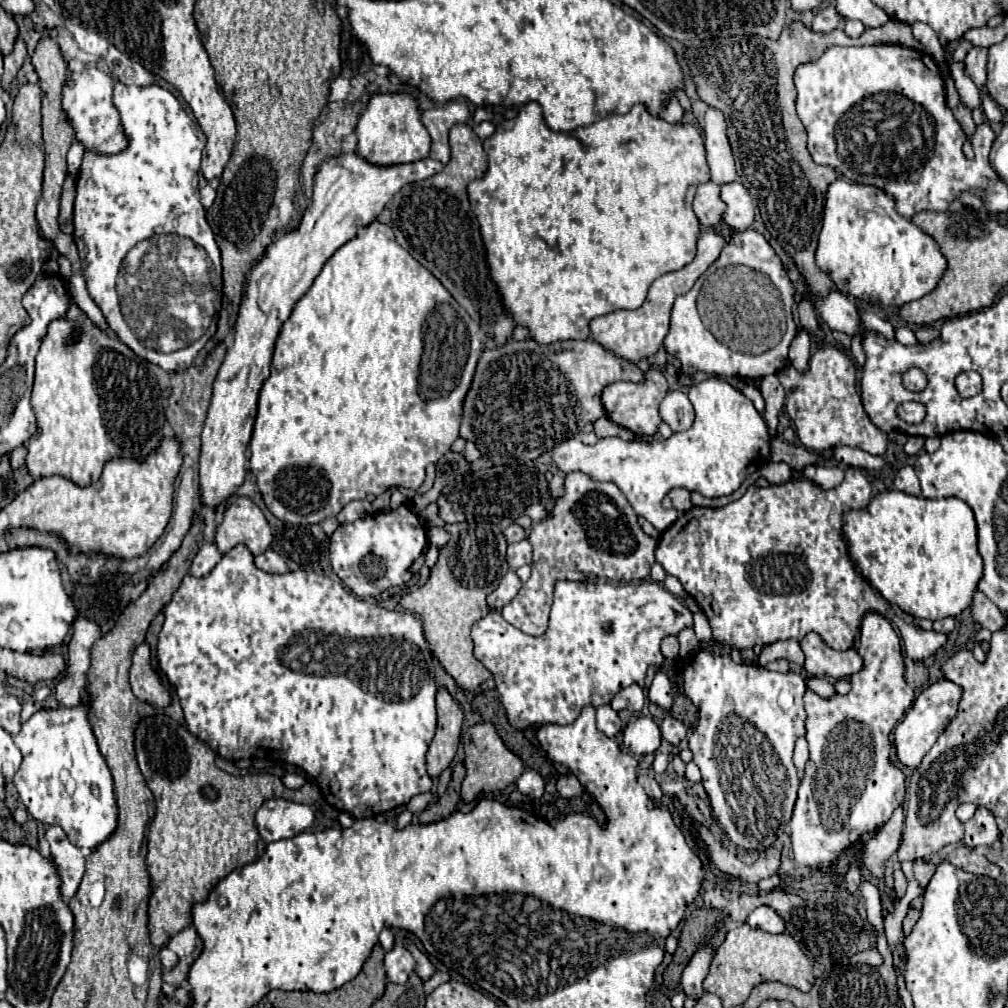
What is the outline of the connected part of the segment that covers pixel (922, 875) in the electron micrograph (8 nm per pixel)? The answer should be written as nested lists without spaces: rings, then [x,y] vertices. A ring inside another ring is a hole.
[[[929,860],[913,862],[913,876],[915,876],[915,880],[919,882],[919,886],[921,886],[923,890],[925,890],[925,886],[929,884],[935,868],[937,868],[937,864],[935,864],[935,862],[929,862]]]

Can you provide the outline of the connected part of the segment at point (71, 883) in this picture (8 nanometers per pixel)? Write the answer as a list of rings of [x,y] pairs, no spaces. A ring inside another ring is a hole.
[[[49,826],[45,832],[45,840],[51,846],[51,860],[61,878],[61,896],[65,902],[69,902],[83,878],[85,858],[81,850],[67,840],[63,828],[59,826]]]

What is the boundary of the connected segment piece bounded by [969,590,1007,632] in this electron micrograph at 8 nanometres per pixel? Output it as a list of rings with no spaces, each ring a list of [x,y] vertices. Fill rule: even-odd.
[[[979,590],[973,594],[969,608],[971,608],[971,618],[989,631],[1000,630],[1007,623],[1001,610],[991,600],[987,600],[987,596],[983,596],[983,592]]]

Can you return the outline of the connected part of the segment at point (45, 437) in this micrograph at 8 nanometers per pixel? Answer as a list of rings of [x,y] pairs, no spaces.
[[[71,300],[65,316],[55,318],[37,354],[35,386],[31,406],[37,416],[37,434],[27,440],[27,470],[33,478],[63,476],[77,486],[89,486],[99,480],[103,464],[115,456],[145,458],[163,438],[165,412],[161,404],[161,390],[155,378],[155,366],[141,360],[115,334],[97,328],[87,314]]]

